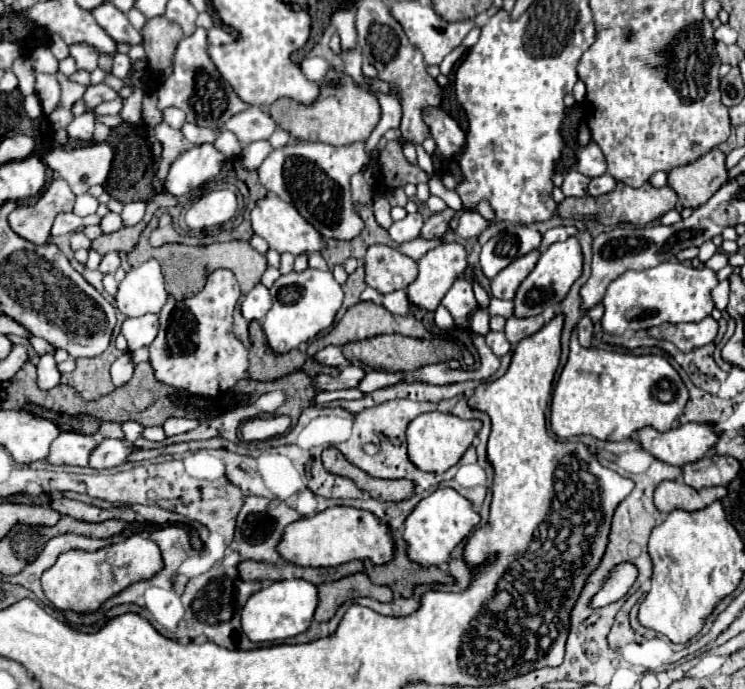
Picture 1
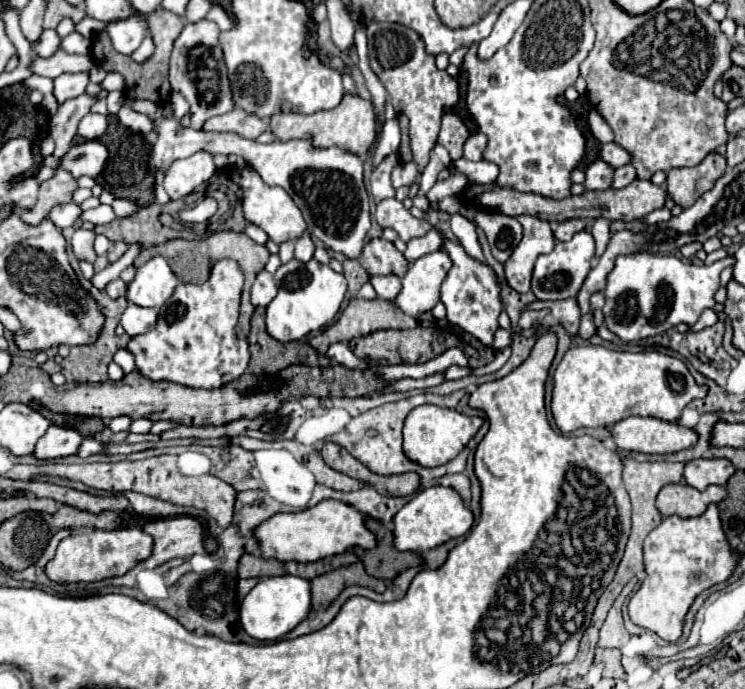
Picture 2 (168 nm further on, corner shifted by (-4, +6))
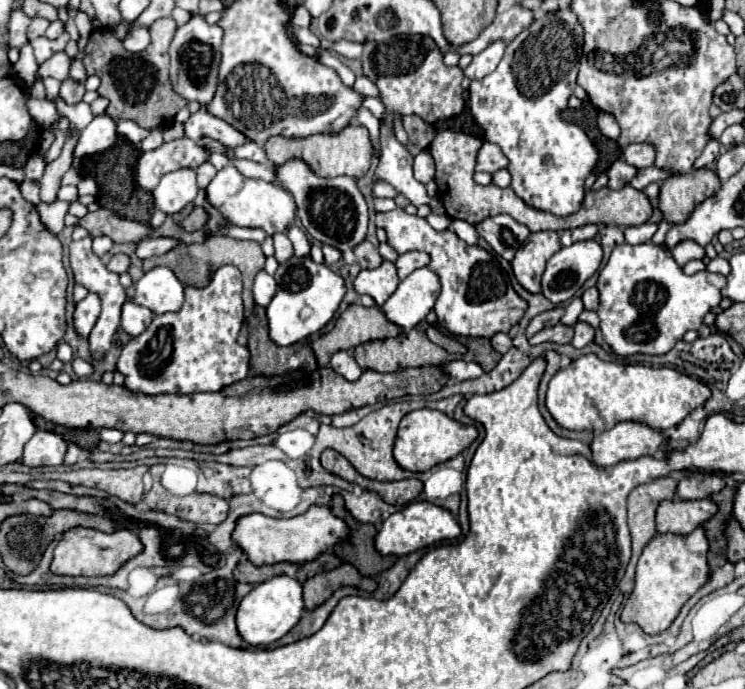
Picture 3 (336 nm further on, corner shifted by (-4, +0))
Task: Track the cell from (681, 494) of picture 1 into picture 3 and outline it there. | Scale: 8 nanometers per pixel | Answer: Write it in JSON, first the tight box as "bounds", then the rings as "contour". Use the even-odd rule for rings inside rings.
{"bounds":[657,497,719,533],"contour":[[[711,497],[697,501],[661,501],[657,509],[657,533],[691,533],[697,525],[709,521],[717,511],[719,507]]]}

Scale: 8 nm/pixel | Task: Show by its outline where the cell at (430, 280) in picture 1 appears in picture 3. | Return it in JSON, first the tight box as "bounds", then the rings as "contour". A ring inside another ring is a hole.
{"bounds":[383,267,441,331],"contour":[[[421,267],[399,283],[397,291],[385,301],[383,313],[391,323],[409,331],[427,317],[439,291],[441,281],[437,279],[437,273],[429,267]]]}

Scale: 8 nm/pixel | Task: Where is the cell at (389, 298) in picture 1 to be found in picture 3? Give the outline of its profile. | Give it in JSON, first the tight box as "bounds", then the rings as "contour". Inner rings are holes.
{"bounds":[355,261,399,307],"contour":[[[383,261],[377,269],[365,269],[355,279],[355,291],[359,295],[371,295],[375,303],[381,307],[397,289],[399,277],[395,265],[391,261]]]}

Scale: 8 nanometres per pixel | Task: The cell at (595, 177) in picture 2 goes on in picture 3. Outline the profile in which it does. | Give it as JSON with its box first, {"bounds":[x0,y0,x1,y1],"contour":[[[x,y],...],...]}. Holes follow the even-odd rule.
{"bounds":[607,159,637,189],"contour":[[[617,159],[617,161],[609,167],[609,171],[607,171],[607,177],[609,177],[607,187],[609,187],[609,189],[621,189],[621,187],[625,187],[625,185],[629,183],[629,179],[633,179],[635,173],[637,173],[635,167],[629,167],[623,159]]]}

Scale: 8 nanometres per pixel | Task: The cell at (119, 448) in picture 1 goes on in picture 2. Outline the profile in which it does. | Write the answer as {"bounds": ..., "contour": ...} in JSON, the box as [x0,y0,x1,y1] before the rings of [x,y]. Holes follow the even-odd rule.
{"bounds":[77,437,103,457],"contour":[[[85,437],[81,441],[81,449],[77,451],[79,457],[87,457],[87,455],[95,455],[95,453],[101,453],[103,451],[103,445],[99,441],[95,441],[95,437]]]}

